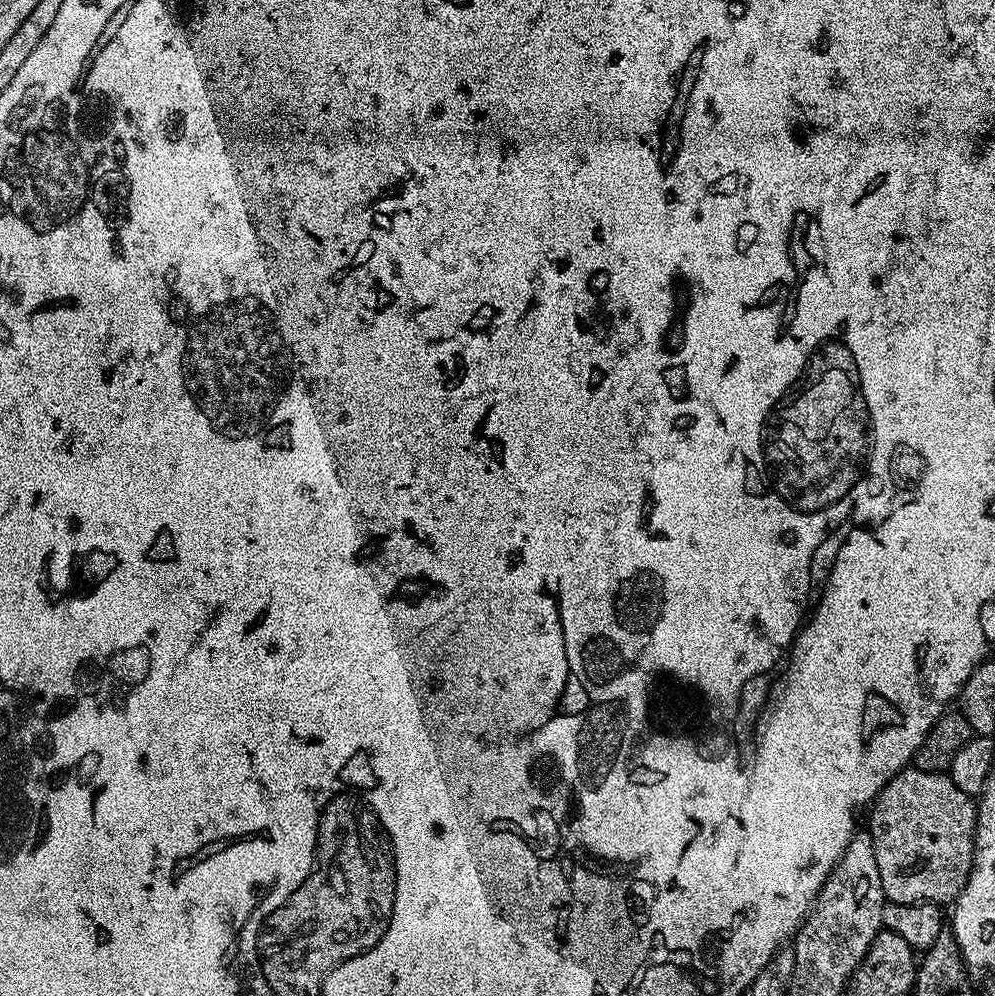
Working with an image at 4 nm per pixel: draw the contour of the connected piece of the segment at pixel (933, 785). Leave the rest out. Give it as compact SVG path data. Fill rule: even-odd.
M909 766L898 773L881 790L871 805L872 821L866 825L872 837L885 901L893 904L948 906L959 900L960 892L966 886L976 863L977 811L977 801L971 796L962 794L962 790L954 786L951 776L945 773L923 772L915 766Z

